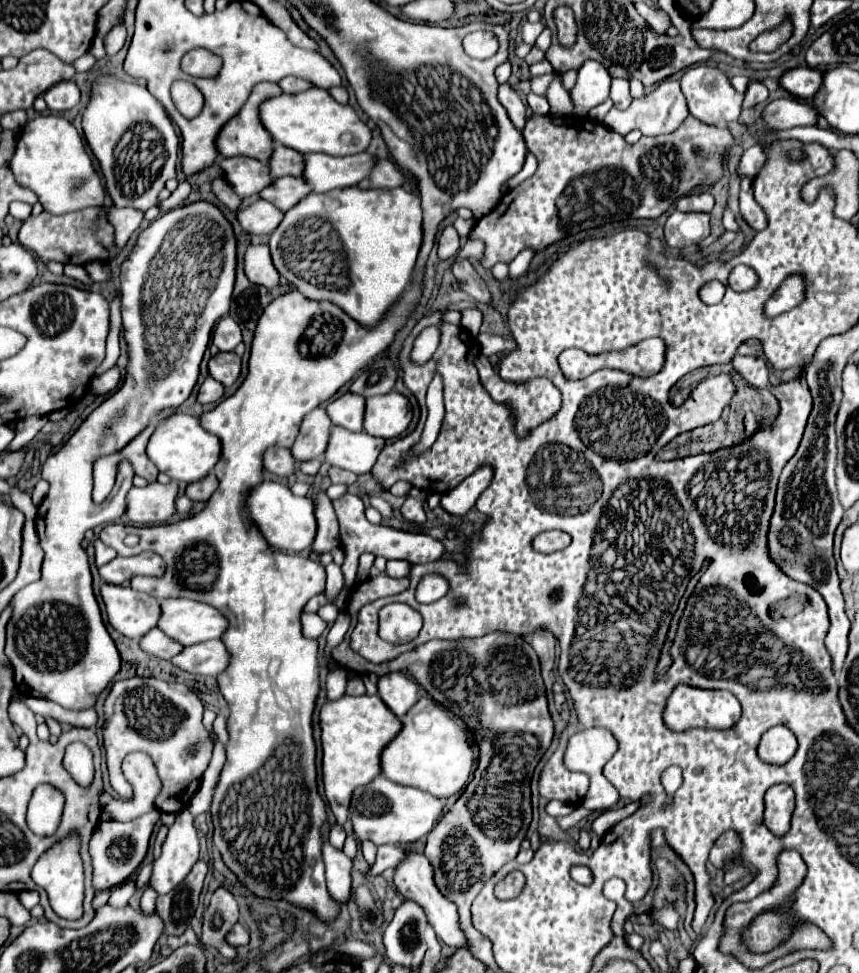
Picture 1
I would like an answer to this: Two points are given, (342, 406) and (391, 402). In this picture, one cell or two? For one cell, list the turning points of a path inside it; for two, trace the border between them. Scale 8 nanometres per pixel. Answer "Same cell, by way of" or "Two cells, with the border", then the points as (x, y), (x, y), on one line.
Two cells, with the border (364, 430), (363, 423), (365, 416), (366, 398)

